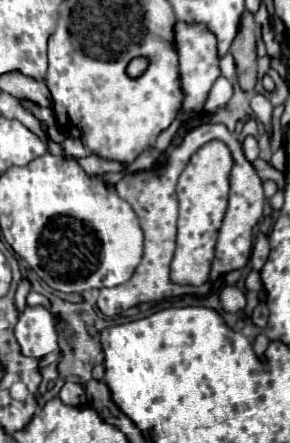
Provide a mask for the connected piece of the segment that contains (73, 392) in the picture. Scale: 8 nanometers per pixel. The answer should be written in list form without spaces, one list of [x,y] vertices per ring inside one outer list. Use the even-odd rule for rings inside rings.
[[[65,382],[65,386],[59,392],[59,398],[69,404],[69,406],[83,406],[87,404],[87,396],[85,396],[85,388],[77,382]]]

